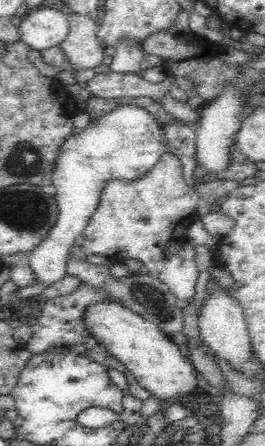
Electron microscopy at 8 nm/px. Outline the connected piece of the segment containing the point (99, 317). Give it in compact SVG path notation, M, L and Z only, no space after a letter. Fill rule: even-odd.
M113 299L108 302L91 306L85 317L85 329L92 334L93 342L103 344L110 355L123 363L126 369L144 387L150 395L159 401L184 401L184 397L198 390L196 371L190 362L184 359L181 349L172 342L171 338L161 332L161 329L128 310L124 304Z

